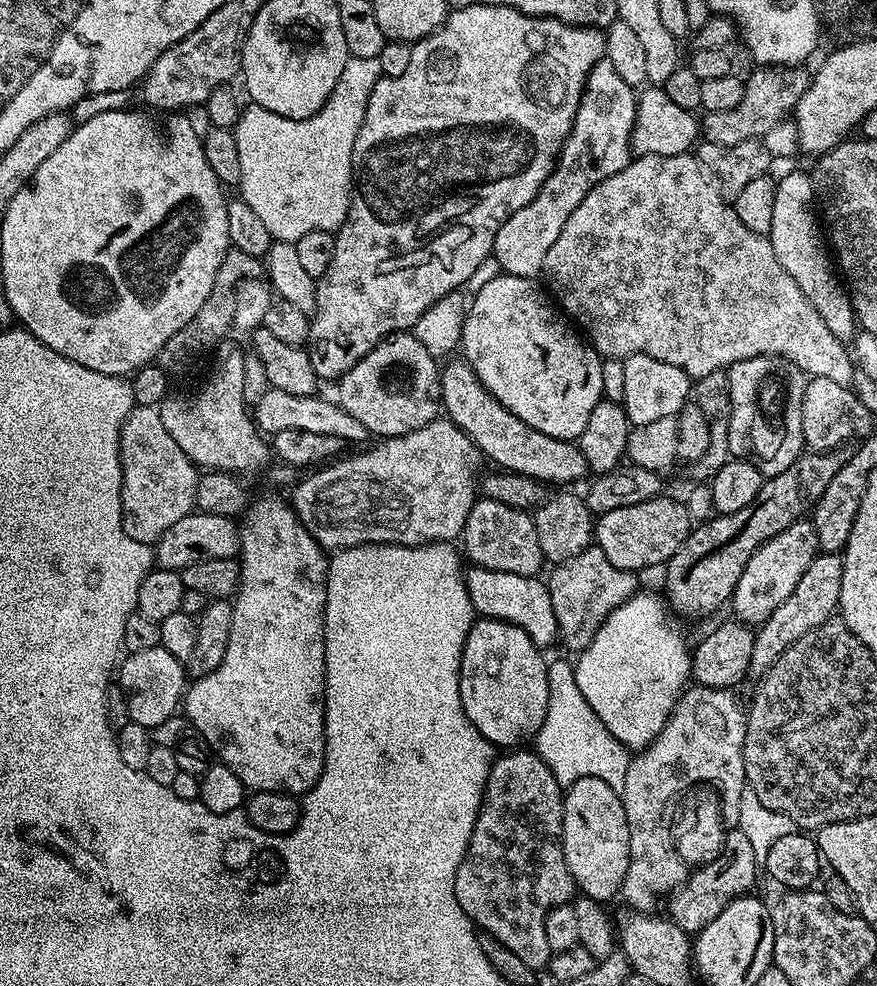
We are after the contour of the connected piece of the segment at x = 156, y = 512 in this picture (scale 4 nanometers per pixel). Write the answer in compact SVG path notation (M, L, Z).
M133 407L132 413L124 420L120 431L120 461L122 462L122 510L124 511L124 529L130 538L152 546L174 526L174 522L186 518L196 508L196 487L201 478L198 465L188 457L170 438L170 430L162 426L159 407Z

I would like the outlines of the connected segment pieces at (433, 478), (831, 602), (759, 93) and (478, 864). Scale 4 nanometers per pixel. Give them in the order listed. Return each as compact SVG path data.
M437 418L431 420L429 424L424 428L419 428L418 430L414 430L410 434L402 434L401 436L390 436L379 441L380 444L377 448L372 448L369 452L360 452L357 456L348 456L345 455L343 458L337 459L335 462L329 463L327 466L321 467L319 470L313 471L316 472L313 476L308 476L304 481L301 482L300 485L296 488L296 493L293 496L290 496L290 503L293 508L296 509L296 516L300 519L300 523L306 526L306 530L311 534L314 539L320 544L320 547L325 550L339 550L342 548L353 548L354 546L358 546L359 544L401 544L402 546L418 546L419 544L435 544L437 542L452 542L463 533L464 527L466 526L467 516L470 514L471 508L477 502L478 499L478 481L481 479L482 471L480 472L480 462L482 462L482 455L476 443L472 441L470 437L466 433L464 433L459 426L453 420L449 420L447 418Z
M820 552L812 559L810 566L806 566L806 574L802 574L798 586L794 586L790 598L786 598L786 602L782 602L782 606L778 606L778 610L774 610L774 614L770 614L770 618L766 618L766 622L755 629L753 677L764 677L770 666L774 666L774 662L778 662L778 658L782 658L782 654L786 654L786 650L794 646L798 638L802 638L802 634L810 634L810 630L822 626L822 622L837 615L842 594L843 566L843 555L835 552Z
M760 66L756 73L744 81L742 102L734 110L714 110L704 112L702 116L702 136L714 146L738 146L738 142L758 140L768 132L776 132L784 119L795 113L802 94L806 94L810 83L807 67L769 68Z
M508 750L497 755L492 761L484 787L484 802L474 822L468 849L454 878L458 906L462 906L477 929L498 938L498 942L518 954L526 966L537 970L547 969L548 961L554 955L550 942L546 942L546 914L551 908L569 903L578 892L566 866L562 846L564 794L565 789L554 778L550 766L542 762L535 750Z

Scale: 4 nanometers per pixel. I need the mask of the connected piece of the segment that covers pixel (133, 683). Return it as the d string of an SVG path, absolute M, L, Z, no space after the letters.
M138 650L125 655L118 664L118 684L124 691L124 704L128 707L127 719L133 724L151 729L177 715L186 691L186 668L170 650Z

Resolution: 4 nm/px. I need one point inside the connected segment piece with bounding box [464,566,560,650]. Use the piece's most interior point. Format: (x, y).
(524, 601)

